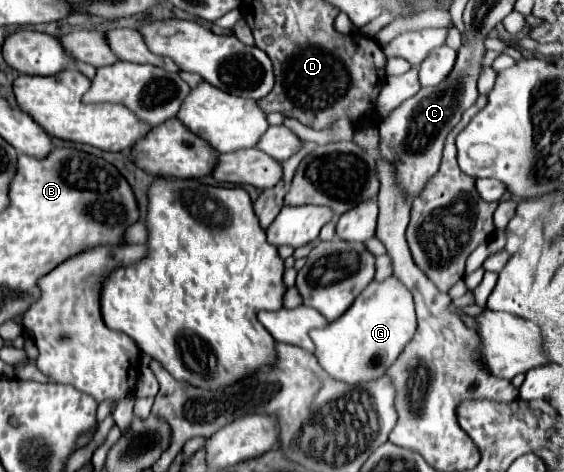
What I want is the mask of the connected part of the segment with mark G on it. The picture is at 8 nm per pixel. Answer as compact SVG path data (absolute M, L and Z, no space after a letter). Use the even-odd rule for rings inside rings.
M388 276L382 282L372 280L362 294L356 296L354 304L346 310L346 314L342 314L342 318L330 322L326 328L312 330L310 338L316 344L314 354L328 376L358 384L384 376L388 366L412 340L416 326L418 322L410 290L396 276Z

